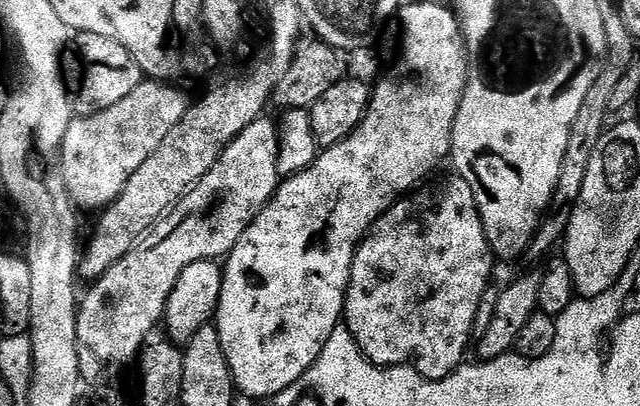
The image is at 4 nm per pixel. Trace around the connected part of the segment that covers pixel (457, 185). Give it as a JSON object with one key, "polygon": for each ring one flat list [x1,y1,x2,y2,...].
{"polygon":[[455,174,452,175,452,180,439,180,436,184,430,184,412,191,402,200,397,201,386,214,376,220,371,231,363,237,362,244,356,247,347,287,347,300,343,304,343,320,346,328,351,331,351,338,355,341,355,345,372,364,378,364,381,368,397,368,413,362,413,366,421,373,424,380,444,380,464,363,466,356,463,355,467,352,467,343,472,343,473,340,471,331,473,322,477,318,477,306,481,306,481,298,489,291,490,284,487,283,491,280,491,271,495,268,497,257,491,251,491,243,487,241,483,220,479,217,479,207,469,182,465,182]]}

